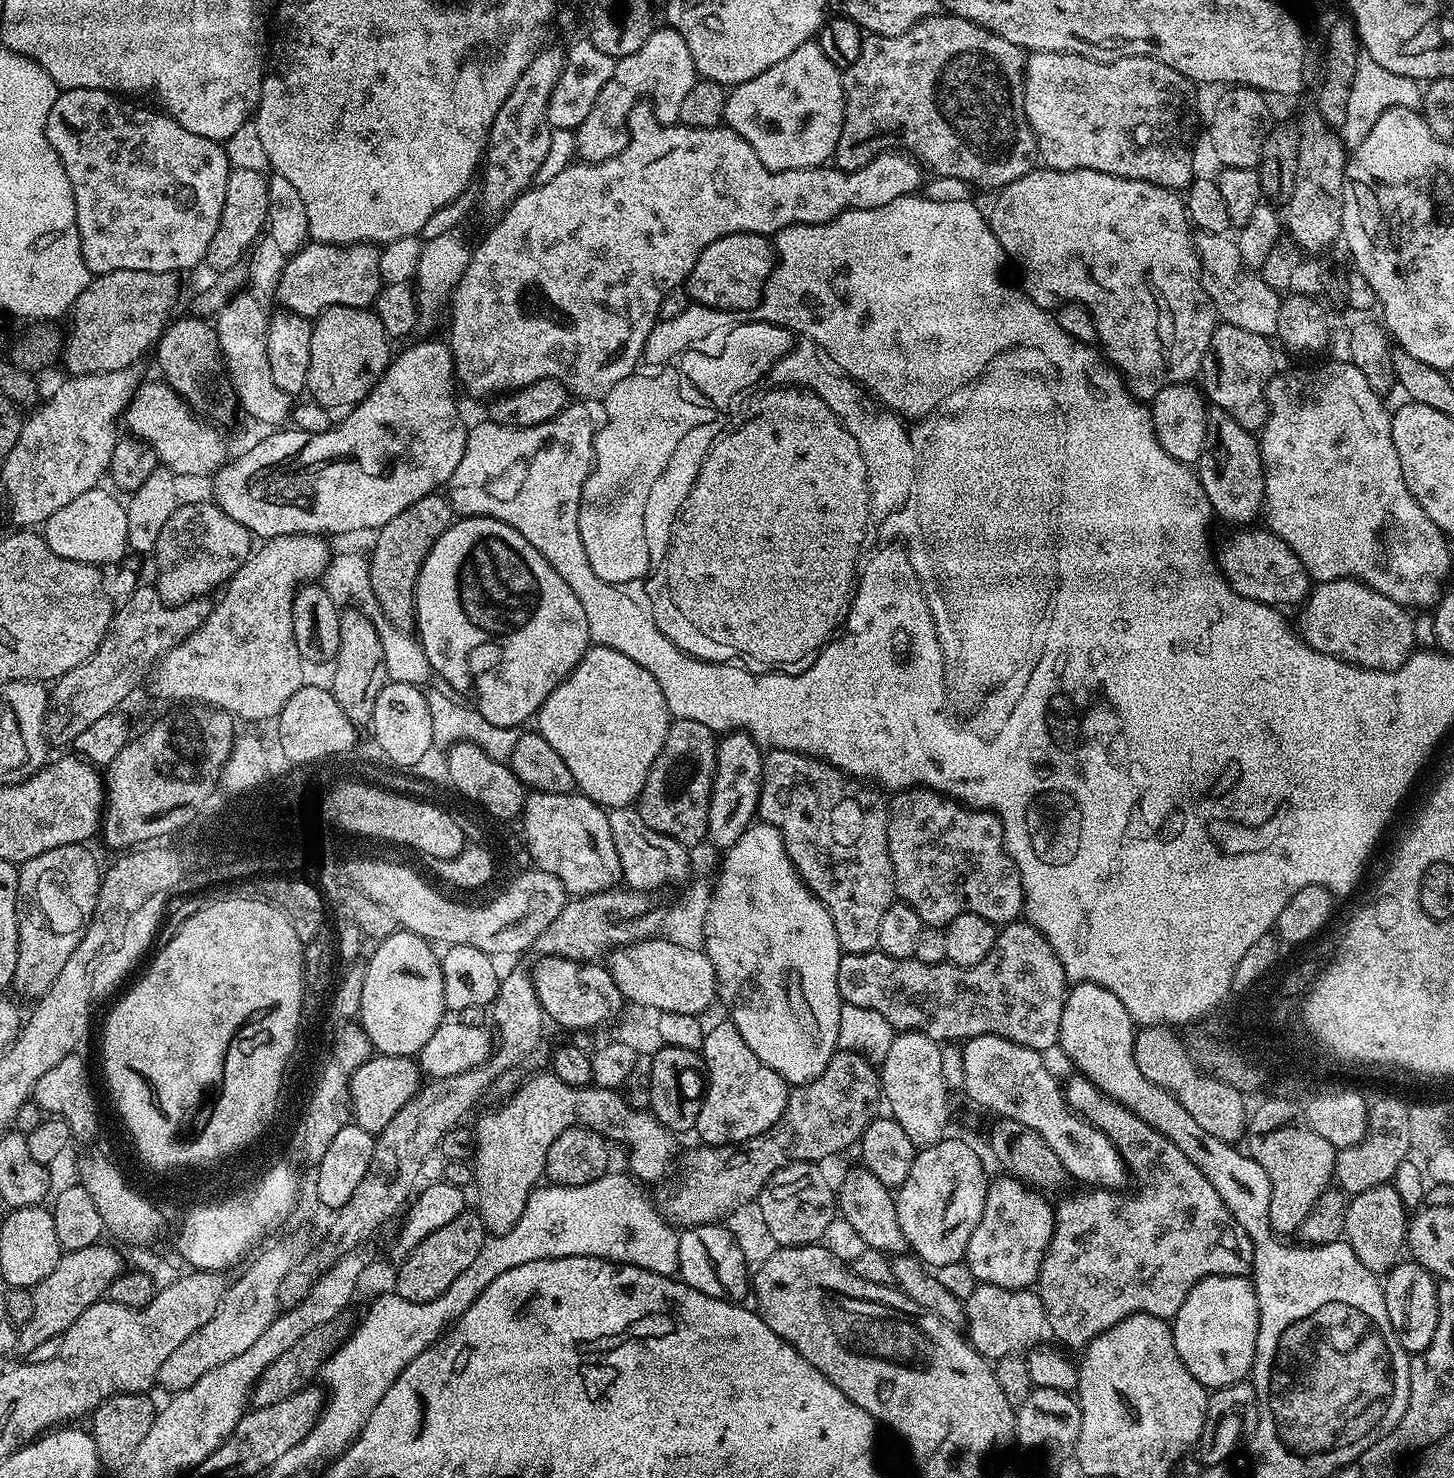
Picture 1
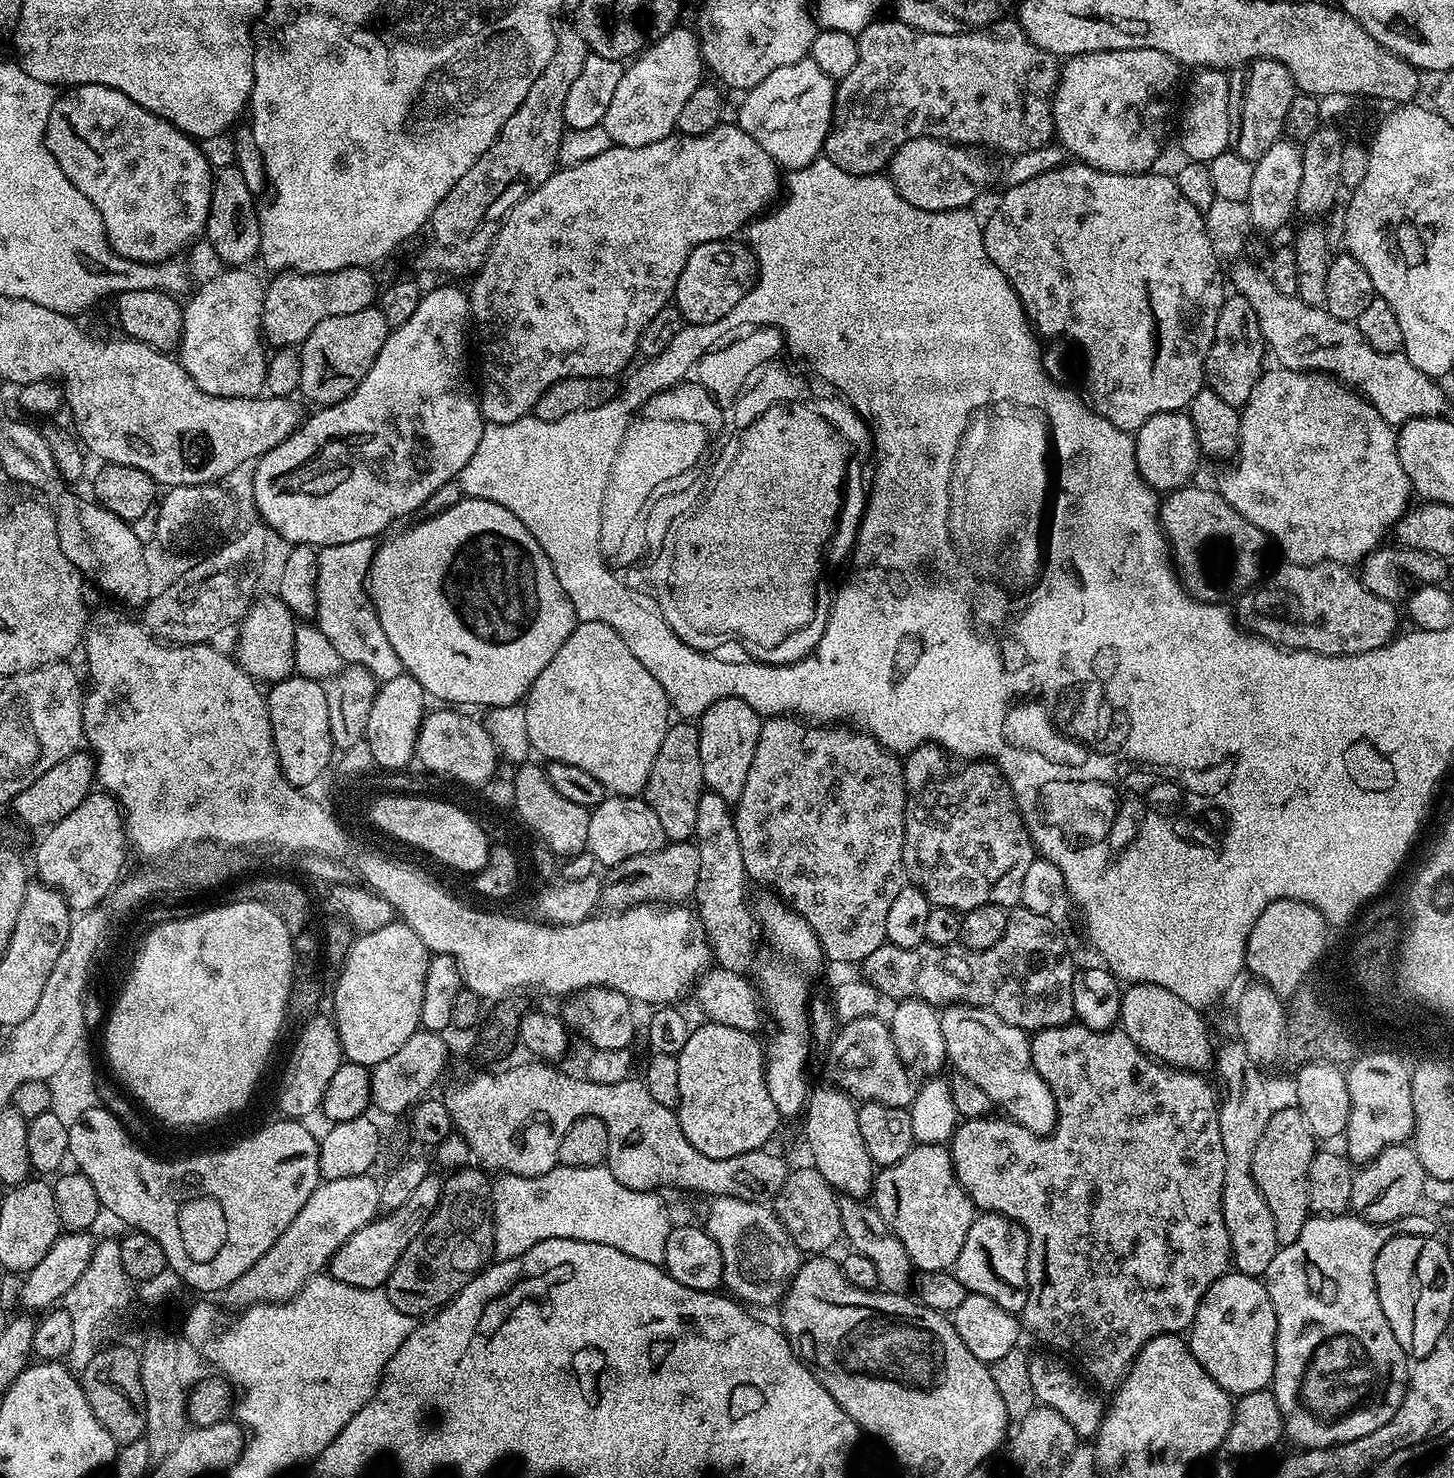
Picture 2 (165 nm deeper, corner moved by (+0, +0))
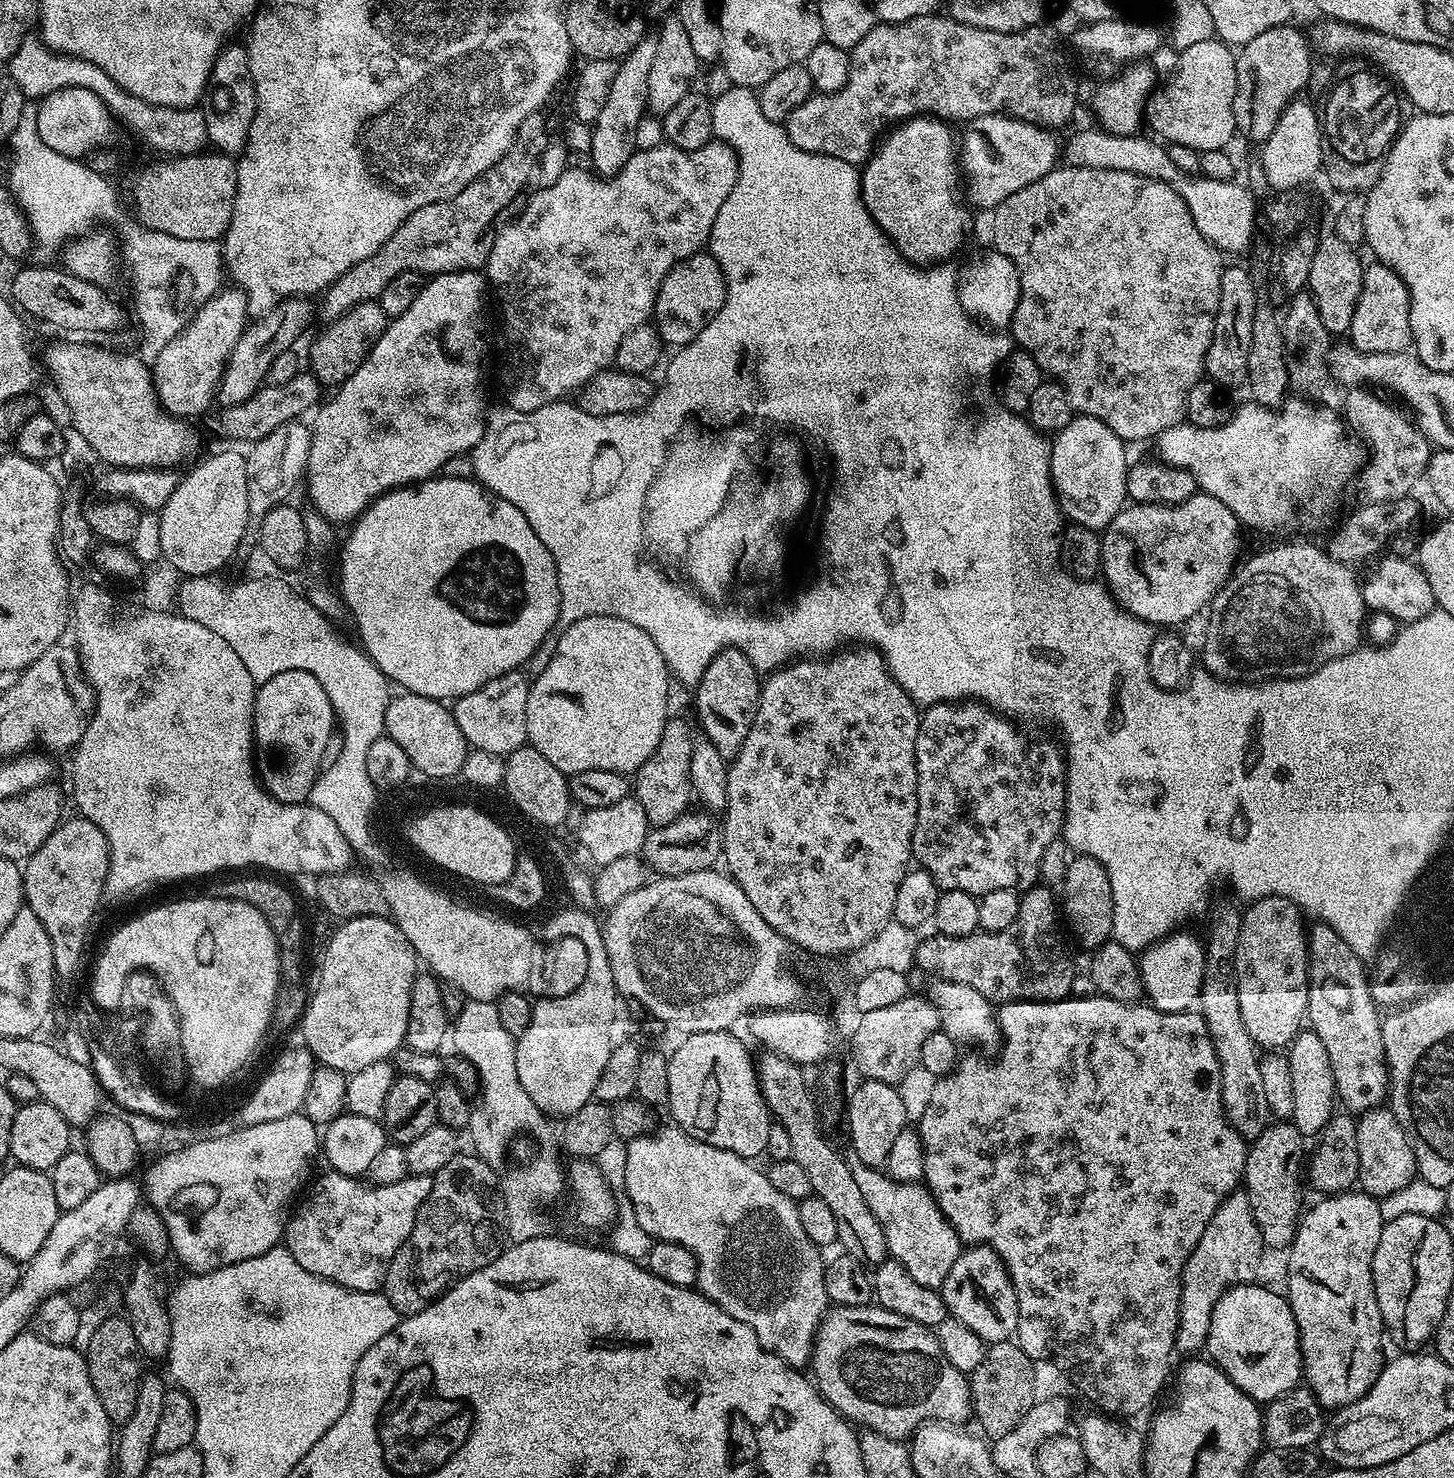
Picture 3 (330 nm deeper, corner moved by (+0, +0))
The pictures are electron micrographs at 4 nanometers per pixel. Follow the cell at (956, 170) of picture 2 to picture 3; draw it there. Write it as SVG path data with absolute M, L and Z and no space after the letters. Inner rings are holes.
M979 116L965 128L968 129L961 136L959 133L958 136L958 167L966 179L966 188L968 184L966 200L973 209L976 207L995 210L1001 202L1010 198L1010 194L1018 194L1018 190L1030 186L1030 182L1038 182L1038 178L1042 178L1047 172L1057 167L1062 156L1061 141L1056 141L1052 137L1055 135L1049 129L1013 116Z

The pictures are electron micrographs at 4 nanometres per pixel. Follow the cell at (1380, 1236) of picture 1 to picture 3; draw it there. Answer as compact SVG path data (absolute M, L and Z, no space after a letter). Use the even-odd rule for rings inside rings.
M1381 1106L1363 1113L1357 1119L1358 1186L1370 1196L1383 1198L1394 1194L1415 1179L1416 1159L1404 1128L1397 1122L1391 1109Z

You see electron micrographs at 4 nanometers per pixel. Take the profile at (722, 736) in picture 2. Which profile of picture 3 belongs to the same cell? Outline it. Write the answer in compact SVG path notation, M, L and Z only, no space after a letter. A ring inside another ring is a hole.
M721 648L706 666L700 683L695 685L699 731L704 732L710 742L714 742L718 754L722 754L725 762L731 762L740 753L742 742L746 742L756 703L760 701L761 687L762 680L756 668L748 655L739 648Z

